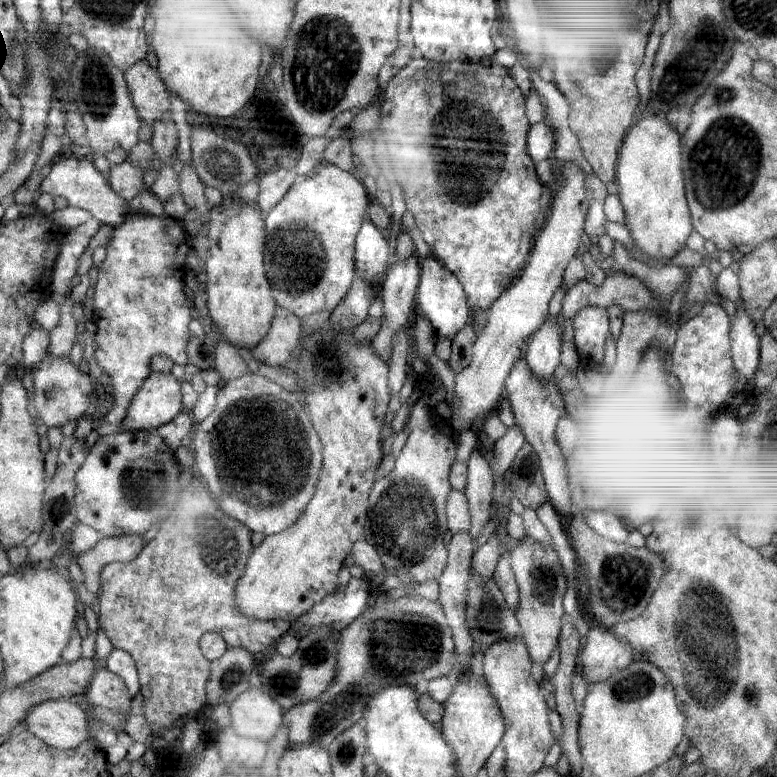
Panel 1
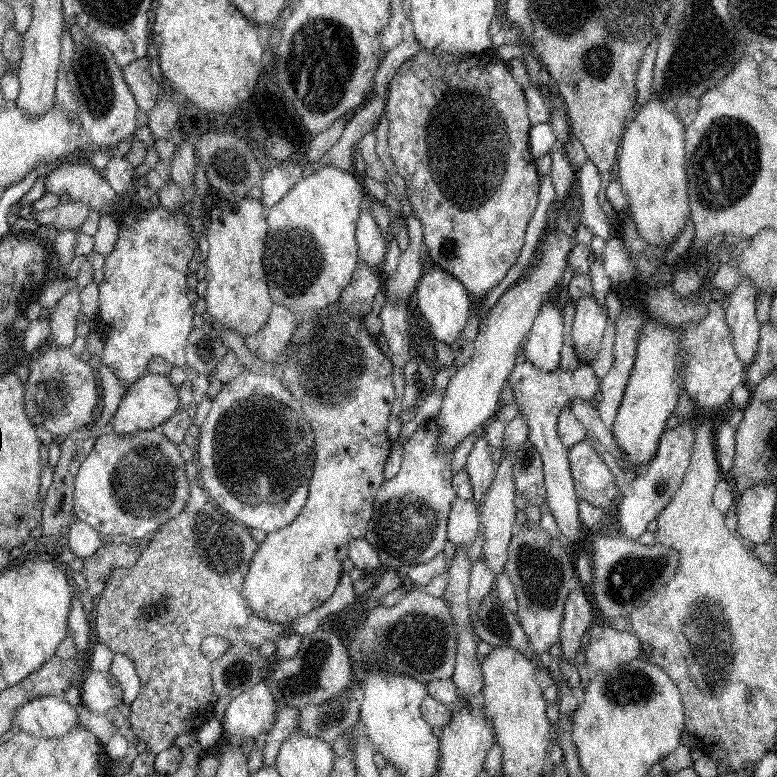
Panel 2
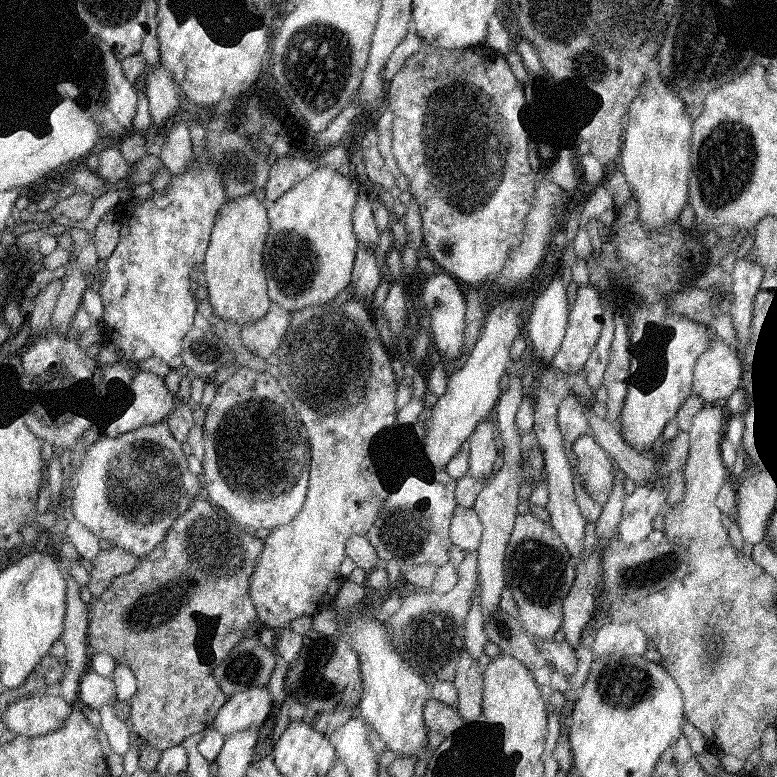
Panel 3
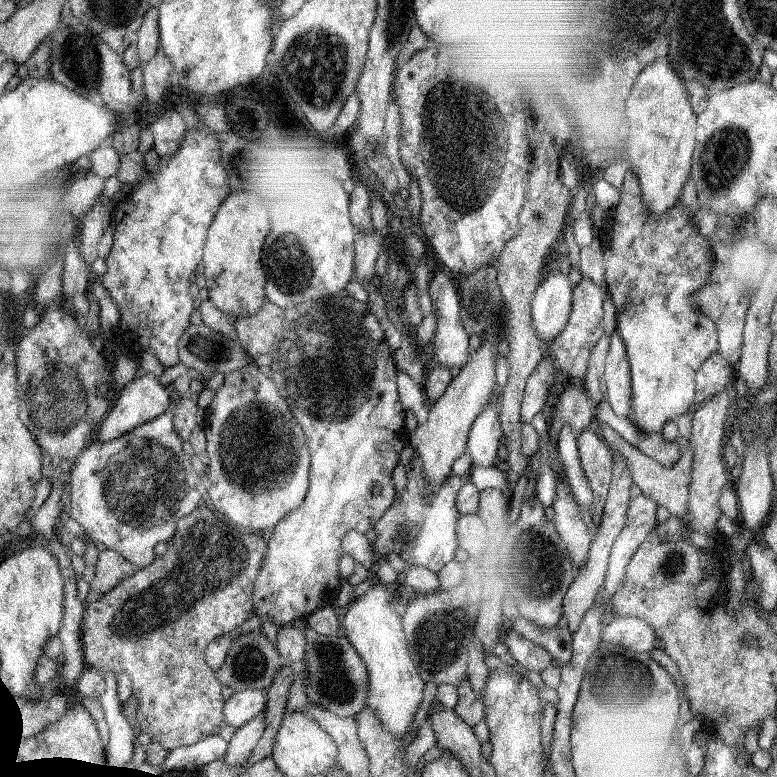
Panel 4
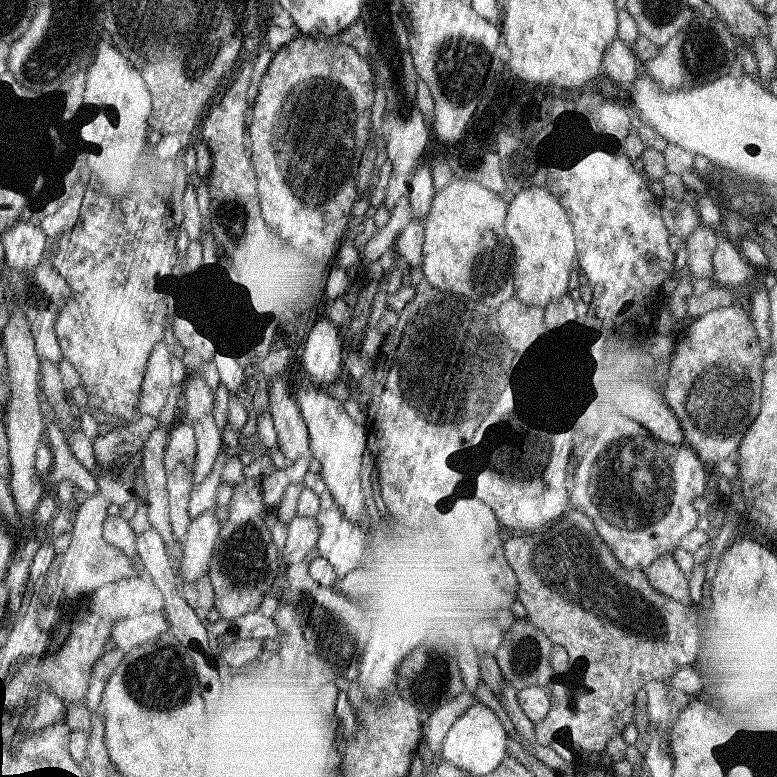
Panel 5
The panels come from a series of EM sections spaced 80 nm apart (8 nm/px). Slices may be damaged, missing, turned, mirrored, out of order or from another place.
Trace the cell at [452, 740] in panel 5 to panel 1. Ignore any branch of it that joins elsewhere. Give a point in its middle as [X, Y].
[304, 769]

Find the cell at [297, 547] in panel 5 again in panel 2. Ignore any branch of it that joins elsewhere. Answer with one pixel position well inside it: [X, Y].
[464, 521]

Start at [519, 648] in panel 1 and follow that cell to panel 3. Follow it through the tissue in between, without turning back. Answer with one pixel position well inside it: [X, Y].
[516, 715]

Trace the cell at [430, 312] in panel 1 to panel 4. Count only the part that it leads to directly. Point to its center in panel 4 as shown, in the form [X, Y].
[452, 339]

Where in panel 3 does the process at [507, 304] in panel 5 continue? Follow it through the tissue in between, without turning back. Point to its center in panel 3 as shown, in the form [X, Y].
[265, 339]

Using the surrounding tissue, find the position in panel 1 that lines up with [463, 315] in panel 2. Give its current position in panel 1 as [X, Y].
[463, 315]

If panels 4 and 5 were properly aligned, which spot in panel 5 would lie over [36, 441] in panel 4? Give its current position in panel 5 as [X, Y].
[740, 441]

